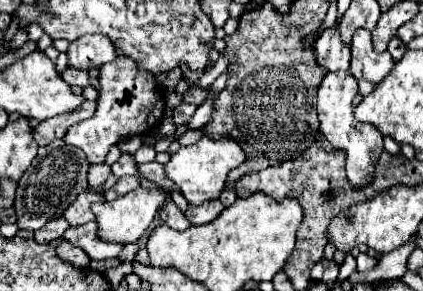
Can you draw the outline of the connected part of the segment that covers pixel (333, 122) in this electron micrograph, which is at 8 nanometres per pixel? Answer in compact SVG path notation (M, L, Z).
M328 72L318 88L318 120L320 120L320 132L324 138L340 150L346 150L346 176L354 188L360 188L368 184L374 176L374 162L378 160L382 146L382 134L374 130L368 122L358 122L352 112L352 100L358 94L358 80L348 72Z

